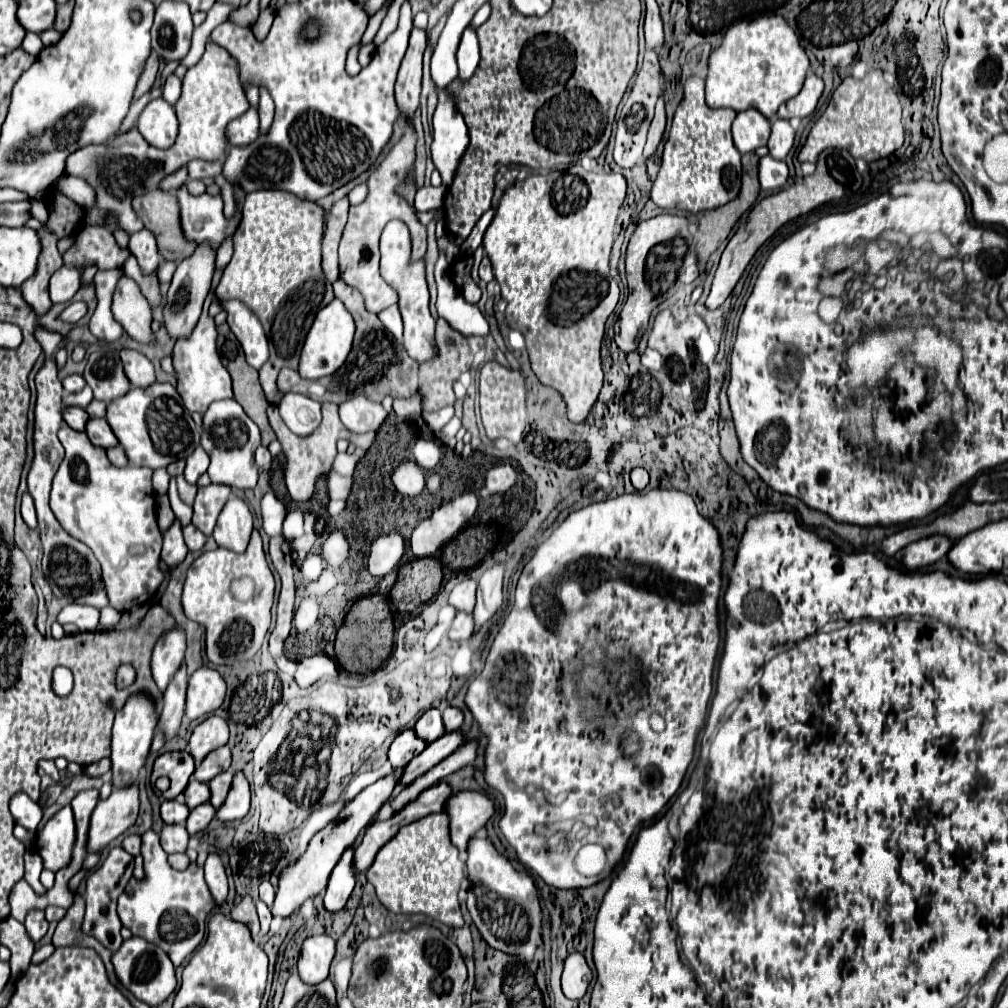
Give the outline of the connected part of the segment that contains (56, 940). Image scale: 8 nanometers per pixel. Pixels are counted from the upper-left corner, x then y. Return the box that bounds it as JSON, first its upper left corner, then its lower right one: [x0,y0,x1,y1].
[52,896,118,986]

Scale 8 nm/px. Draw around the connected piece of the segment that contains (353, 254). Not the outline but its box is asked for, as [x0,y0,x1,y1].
[340,122,426,314]

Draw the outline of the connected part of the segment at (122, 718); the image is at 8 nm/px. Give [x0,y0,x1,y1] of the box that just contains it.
[110,692,158,788]

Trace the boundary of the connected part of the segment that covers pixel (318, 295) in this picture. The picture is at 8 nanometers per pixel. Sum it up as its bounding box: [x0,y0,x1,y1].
[216,190,334,404]

